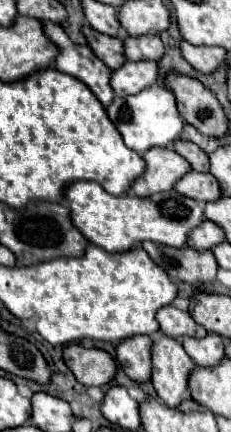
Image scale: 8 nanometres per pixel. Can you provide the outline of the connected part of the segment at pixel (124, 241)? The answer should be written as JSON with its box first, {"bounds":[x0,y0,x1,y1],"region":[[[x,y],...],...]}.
{"bounds":[63,182,203,252],"region":[[[73,182],[65,186],[63,198],[69,206],[73,226],[79,226],[79,232],[85,234],[89,242],[101,246],[107,252],[127,252],[143,240],[183,248],[187,244],[189,230],[199,226],[203,220],[203,204],[181,196],[175,190],[151,194],[147,198],[139,198],[131,192],[111,196],[97,182]]]}

